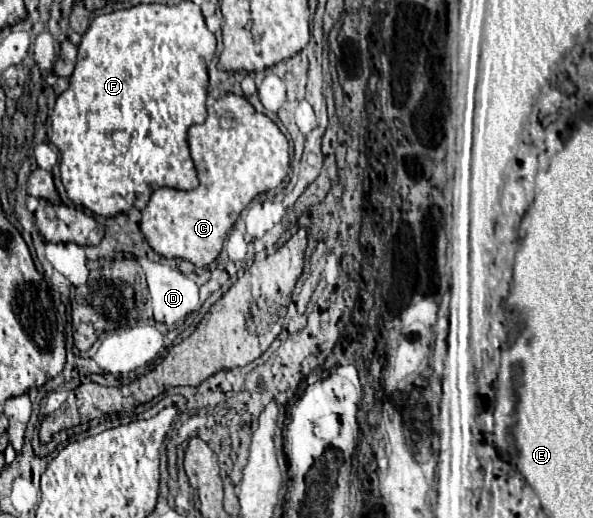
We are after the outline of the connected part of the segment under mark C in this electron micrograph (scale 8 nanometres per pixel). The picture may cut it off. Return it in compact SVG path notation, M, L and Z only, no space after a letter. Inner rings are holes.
M233 93L219 97L211 107L205 123L189 129L191 158L199 175L199 187L193 191L157 189L147 207L141 211L141 231L155 253L163 257L179 257L191 261L195 267L207 267L221 253L227 231L237 221L239 213L261 193L275 189L283 183L289 171L289 143L279 127L263 113L257 113L245 97Z

